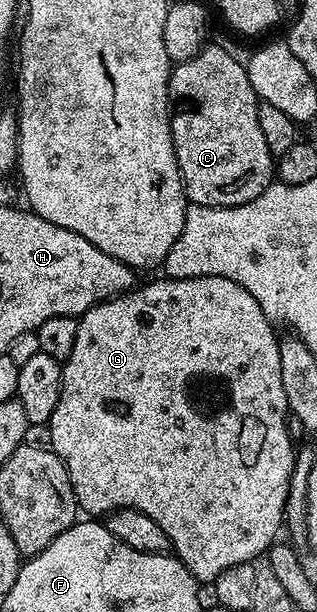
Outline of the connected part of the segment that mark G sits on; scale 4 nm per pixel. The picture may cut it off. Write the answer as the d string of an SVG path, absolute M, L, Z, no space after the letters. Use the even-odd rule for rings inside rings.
M165 275L162 278L162 281L147 282L142 289L134 287L127 293L110 297L108 301L101 301L98 305L92 305L86 313L81 314L77 323L75 347L71 351L71 355L63 362L61 370L61 394L59 395L59 403L55 407L55 411L48 423L50 431L48 444L51 446L53 452L61 458L63 464L65 464L65 470L71 479L71 487L75 491L77 503L82 514L108 515L116 509L133 508L135 511L143 512L144 515L149 515L151 519L155 519L155 523L159 523L159 527L163 527L163 531L167 531L167 539L169 540L172 552L185 564L187 571L191 571L191 575L197 582L211 583L220 573L227 571L227 567L248 565L256 562L255 559L260 553L261 556L268 554L269 546L278 540L277 532L282 532L283 529L285 505L289 501L289 484L291 483L291 475L293 474L295 448L293 449L293 441L289 438L289 425L285 422L287 419L290 420L291 414L289 404L287 403L287 395L283 391L283 371L279 367L281 341L279 337L273 334L273 329L275 329L274 322L270 321L267 315L263 315L259 303L246 289L239 287L239 283L235 283L226 277L170 277Z

